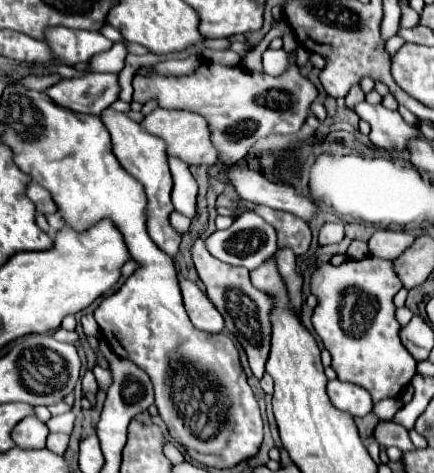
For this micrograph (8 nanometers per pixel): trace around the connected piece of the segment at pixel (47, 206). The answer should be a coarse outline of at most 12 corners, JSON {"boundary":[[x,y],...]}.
{"boundary":[[30,183],[26,195],[40,213],[56,213],[50,191]]}

